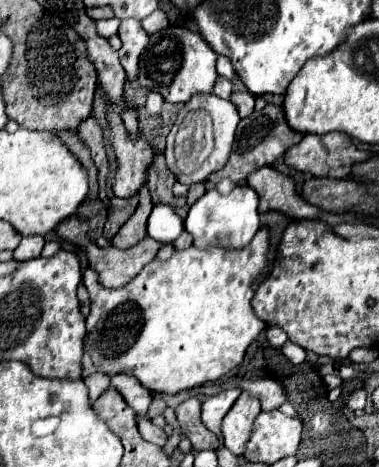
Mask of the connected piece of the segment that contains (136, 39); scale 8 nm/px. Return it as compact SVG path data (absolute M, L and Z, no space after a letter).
M124 19L118 31L118 37L122 39L122 47L120 47L122 67L128 75L128 81L136 81L138 57L148 45L148 33L144 31L140 19Z

